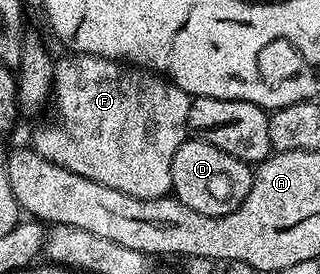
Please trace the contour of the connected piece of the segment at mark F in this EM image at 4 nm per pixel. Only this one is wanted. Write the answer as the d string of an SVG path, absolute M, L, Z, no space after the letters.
M70 53L66 57L58 57L54 63L54 87L52 90L52 105L58 108L58 122L55 125L42 125L34 133L32 148L44 159L72 171L76 175L84 175L84 179L92 179L104 187L112 187L116 191L124 191L124 195L139 197L142 201L167 196L172 190L172 155L176 155L176 147L188 139L188 107L192 100L190 94L176 87L165 77L151 73L149 69L139 69L137 65L128 65L120 61L110 61L107 57L97 57L87 53Z

